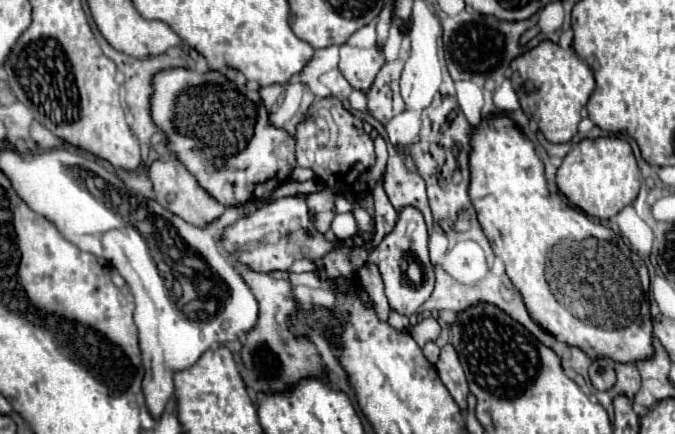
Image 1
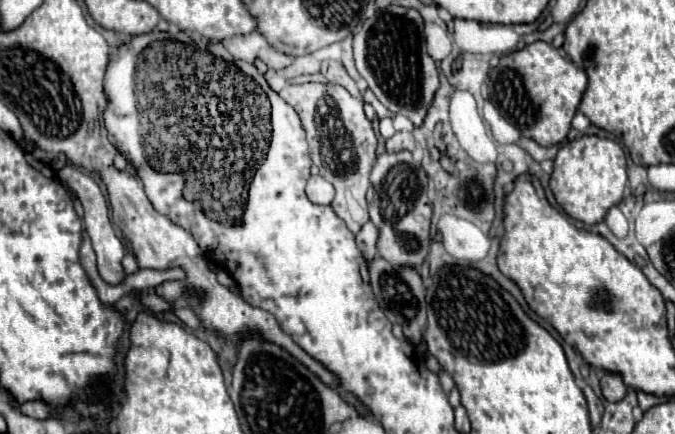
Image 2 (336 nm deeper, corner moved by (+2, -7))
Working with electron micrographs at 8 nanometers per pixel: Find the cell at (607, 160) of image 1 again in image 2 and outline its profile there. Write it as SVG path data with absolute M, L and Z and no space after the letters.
M583 136L567 142L555 156L555 170L549 182L557 204L575 220L585 224L597 224L605 218L611 206L623 200L627 186L627 158L619 144L609 138Z

